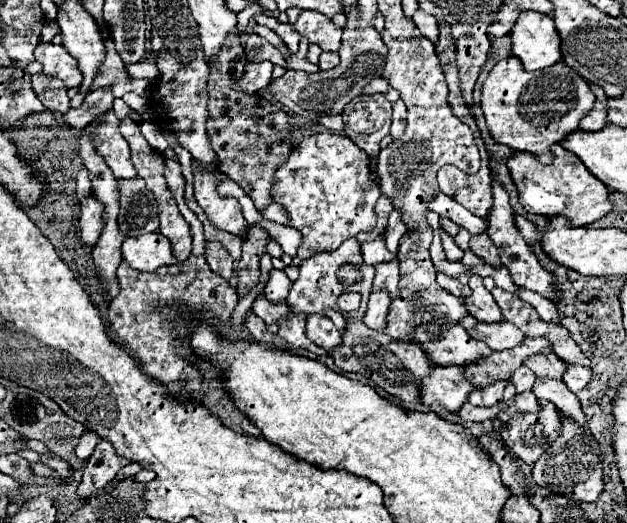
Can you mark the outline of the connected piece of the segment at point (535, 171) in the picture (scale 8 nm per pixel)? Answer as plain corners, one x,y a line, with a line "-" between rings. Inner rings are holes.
551,145
553,163
541,165
535,155
527,155
515,151
513,157
507,159
507,169
511,179
519,191
519,203
527,213
535,215
563,215
569,219
573,227
585,227
611,211
609,191
607,187
587,171
587,167
577,159
577,155
563,149
563,145

